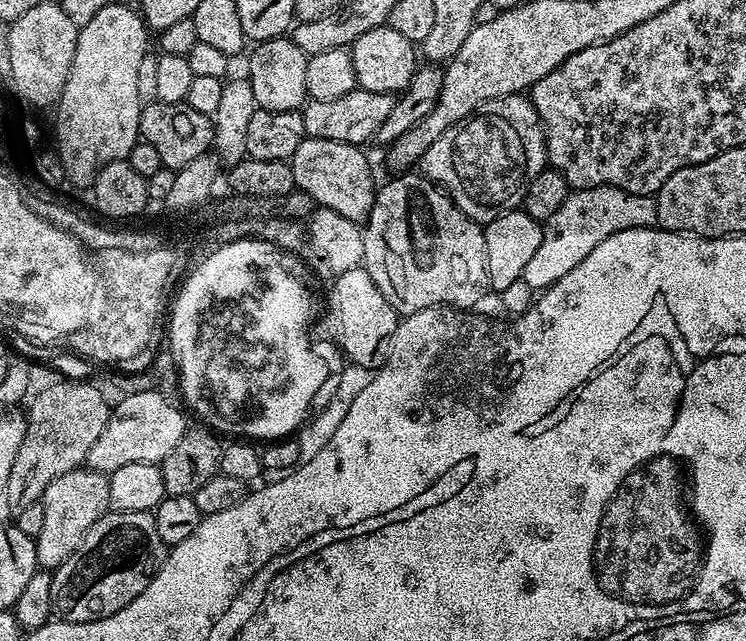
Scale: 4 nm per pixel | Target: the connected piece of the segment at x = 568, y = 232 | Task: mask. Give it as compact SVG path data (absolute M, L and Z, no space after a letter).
M582 188L573 191L558 206L558 210L549 220L543 221L544 233L542 242L538 245L538 251L531 256L530 262L526 262L522 280L526 285L543 290L556 285L563 280L567 272L572 272L574 266L578 266L598 246L598 242L606 242L610 234L618 234L618 230L634 230L635 228L651 228L656 224L656 201L652 196L642 194L630 194L621 188Z

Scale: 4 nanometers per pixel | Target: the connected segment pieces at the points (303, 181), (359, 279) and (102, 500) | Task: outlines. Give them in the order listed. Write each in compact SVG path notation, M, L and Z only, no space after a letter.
M308 136L298 150L294 150L290 163L296 188L304 191L310 199L317 200L315 203L319 207L329 208L355 222L367 221L368 211L376 201L378 180L372 177L374 169L363 147Z
M363 266L346 270L337 275L332 284L332 308L336 311L336 320L340 323L340 344L351 363L363 368L375 369L384 359L388 339L394 334L398 323L398 314L386 302L382 290L370 278Z
M81 466L62 474L62 478L54 478L44 491L42 534L34 537L37 565L44 570L62 566L62 562L82 546L82 538L86 538L90 529L109 511L109 502L110 482L105 473Z

